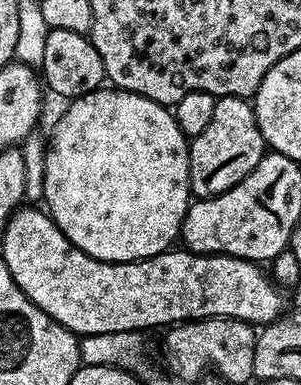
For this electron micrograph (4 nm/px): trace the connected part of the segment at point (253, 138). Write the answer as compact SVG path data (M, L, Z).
M233 94L216 99L210 124L206 124L206 129L198 137L191 139L188 148L193 195L201 199L226 193L256 170L256 165L263 160L265 153L266 143L258 128L253 103Z

